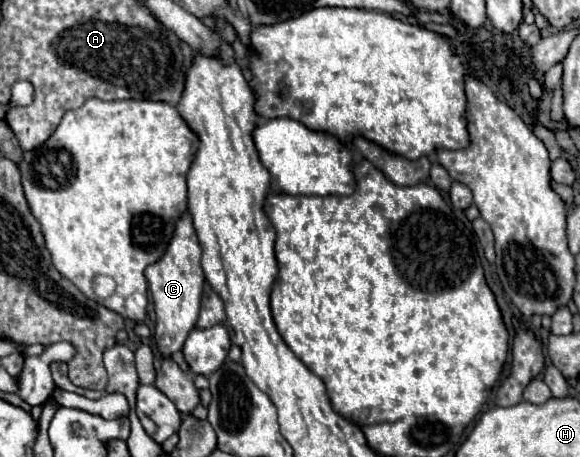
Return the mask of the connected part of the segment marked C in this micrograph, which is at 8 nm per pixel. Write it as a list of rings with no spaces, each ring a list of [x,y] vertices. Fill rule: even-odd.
[[[187,210],[179,216],[165,254],[159,258],[159,262],[151,264],[145,270],[145,278],[153,294],[154,309],[157,314],[157,326],[154,329],[157,348],[163,356],[171,356],[173,352],[183,348],[191,328],[195,328],[205,284],[205,276],[201,270],[201,246],[191,222],[191,214]]]

